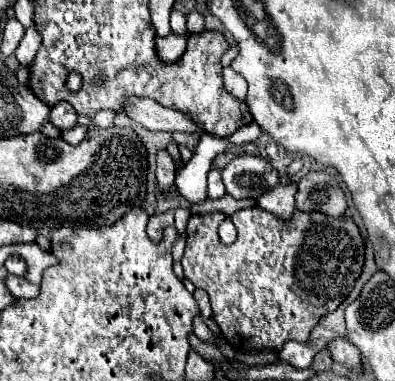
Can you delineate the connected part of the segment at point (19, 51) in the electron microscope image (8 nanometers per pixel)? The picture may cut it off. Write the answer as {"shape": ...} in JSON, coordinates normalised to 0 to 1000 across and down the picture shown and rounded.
{"shape":[[[71,73],[61,100],[51,105],[51,121],[41,126],[41,152],[56,173],[76,173],[86,163],[86,147],[106,115],[106,100],[91,73]]]}

